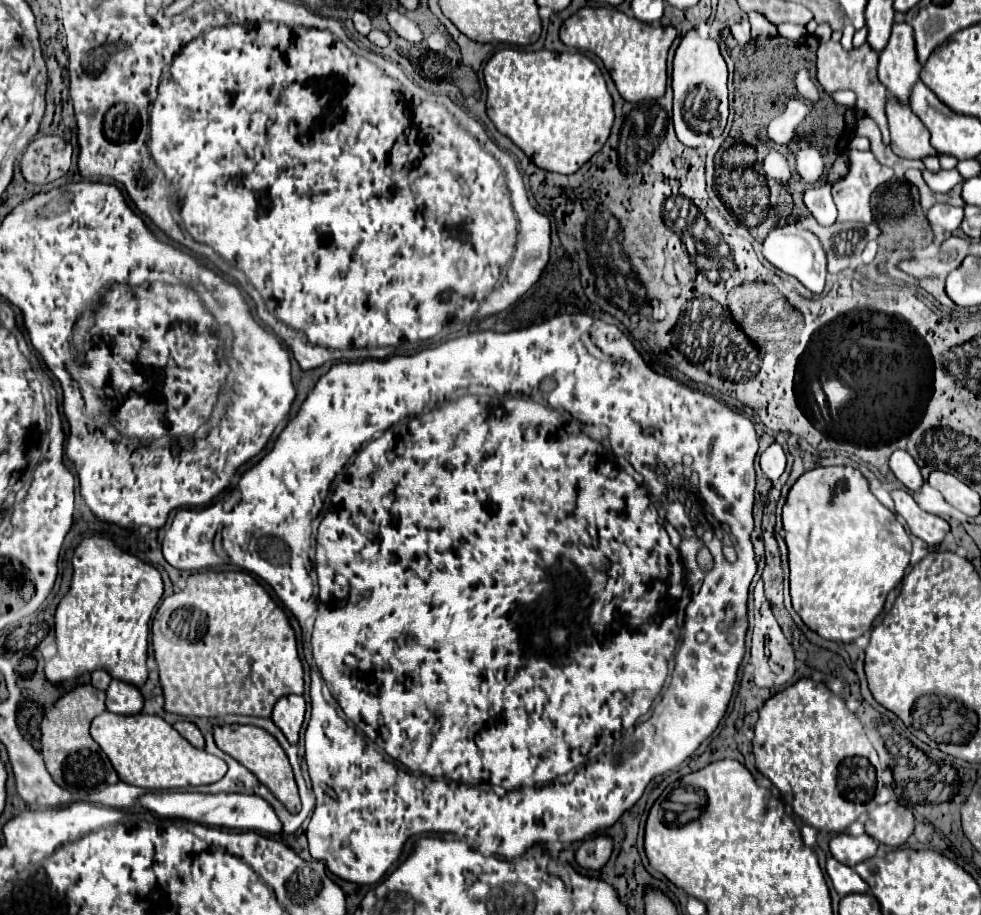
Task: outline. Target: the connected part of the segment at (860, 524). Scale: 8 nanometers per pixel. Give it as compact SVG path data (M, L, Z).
M852 466L814 468L802 474L788 492L782 522L790 560L792 606L804 624L832 642L852 642L868 632L872 620L882 612L888 592L896 588L906 574L912 540L896 516L870 492L864 474Z

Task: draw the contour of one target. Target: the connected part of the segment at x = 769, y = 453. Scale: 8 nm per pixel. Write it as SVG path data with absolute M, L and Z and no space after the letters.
M778 442L770 444L762 456L760 456L760 466L762 466L762 472L770 478L770 480L778 480L784 472L784 466L786 466L786 456L784 456L784 450Z

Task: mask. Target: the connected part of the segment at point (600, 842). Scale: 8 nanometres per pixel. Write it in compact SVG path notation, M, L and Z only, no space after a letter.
M596 836L592 840L584 840L576 850L576 862L582 868L600 870L608 862L612 848L614 848L614 840L610 836Z

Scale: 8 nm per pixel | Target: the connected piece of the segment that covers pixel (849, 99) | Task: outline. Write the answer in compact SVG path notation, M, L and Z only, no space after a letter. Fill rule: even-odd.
M838 90L838 92L832 92L830 96L836 104L844 104L844 106L850 106L850 108L854 106L854 100L856 100L854 92L848 92L848 90Z

